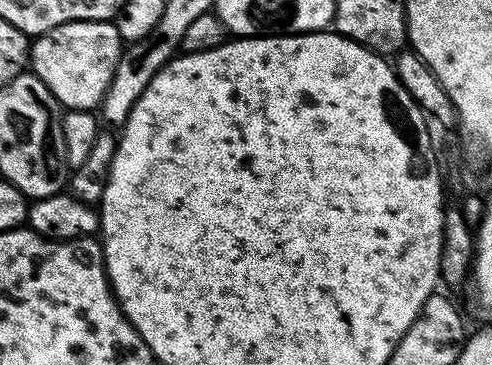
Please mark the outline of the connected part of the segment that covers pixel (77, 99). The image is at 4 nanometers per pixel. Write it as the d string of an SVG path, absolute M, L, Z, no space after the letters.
M77 21L62 23L38 36L33 43L33 63L57 89L71 111L101 112L120 66L125 60L128 44L120 38L111 21Z

